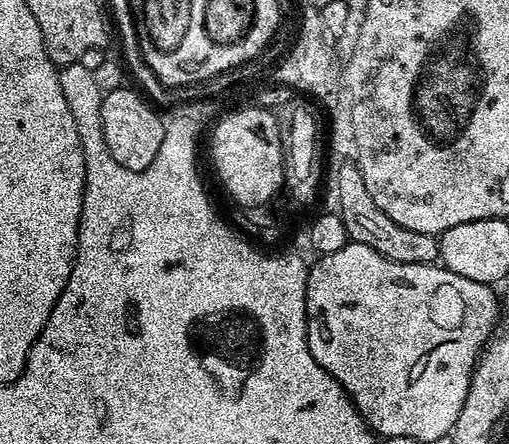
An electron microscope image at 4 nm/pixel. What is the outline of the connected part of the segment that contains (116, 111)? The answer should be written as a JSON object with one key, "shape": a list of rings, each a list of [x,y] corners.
{"shape":[[[123,86],[103,95],[100,122],[104,130],[104,142],[112,158],[116,158],[116,162],[128,170],[143,172],[152,166],[157,156],[162,155],[168,140],[168,128],[162,125],[161,118],[153,112],[155,109],[133,87],[129,87]]]}

